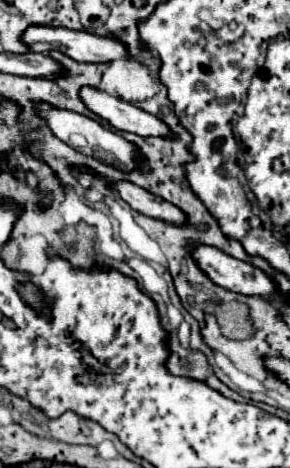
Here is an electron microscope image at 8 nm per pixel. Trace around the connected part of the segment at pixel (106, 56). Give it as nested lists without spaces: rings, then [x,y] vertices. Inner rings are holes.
[[[29,25],[23,33],[23,43],[33,53],[61,51],[63,55],[83,63],[109,63],[115,59],[127,59],[127,51],[119,41],[67,27]]]

